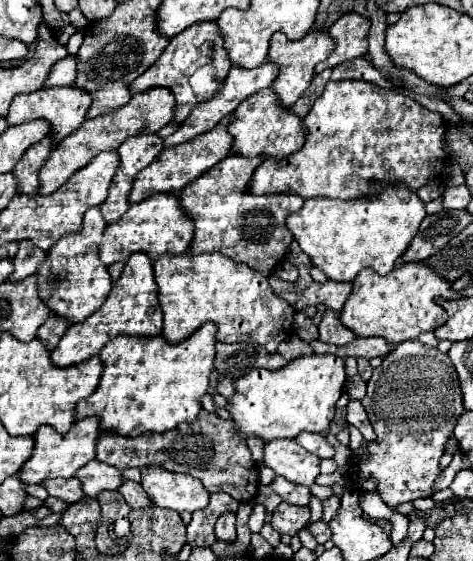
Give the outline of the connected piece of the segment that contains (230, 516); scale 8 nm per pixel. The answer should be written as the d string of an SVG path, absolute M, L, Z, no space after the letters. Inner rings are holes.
M223 513L217 519L215 537L219 541L235 541L235 513Z

